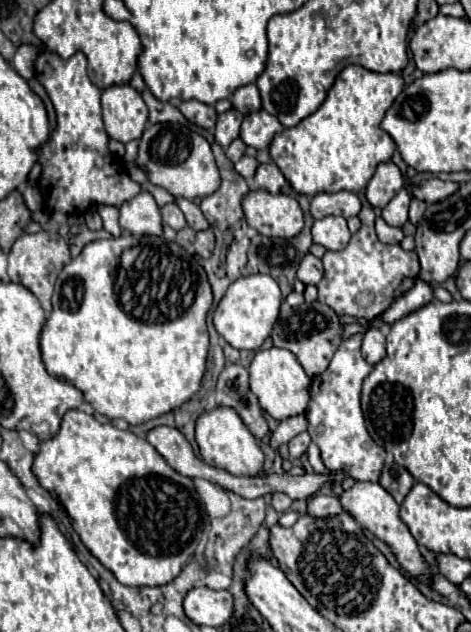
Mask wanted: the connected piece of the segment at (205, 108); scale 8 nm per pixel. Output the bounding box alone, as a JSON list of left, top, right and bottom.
[178,101,216,129]

